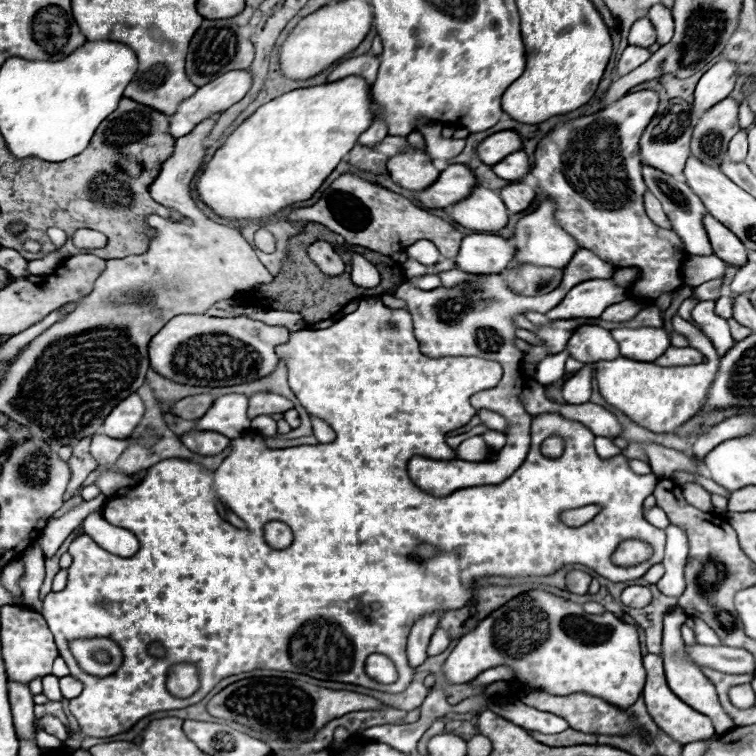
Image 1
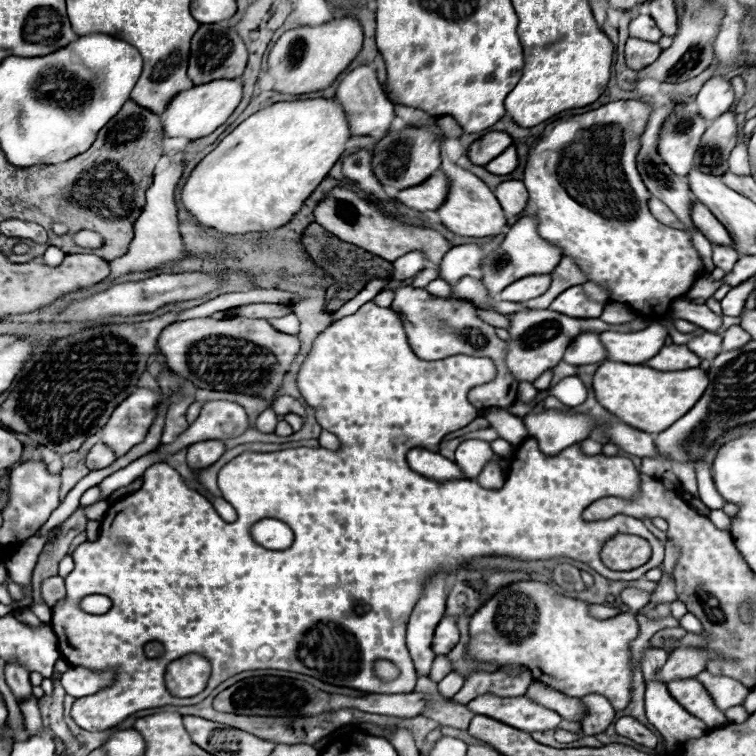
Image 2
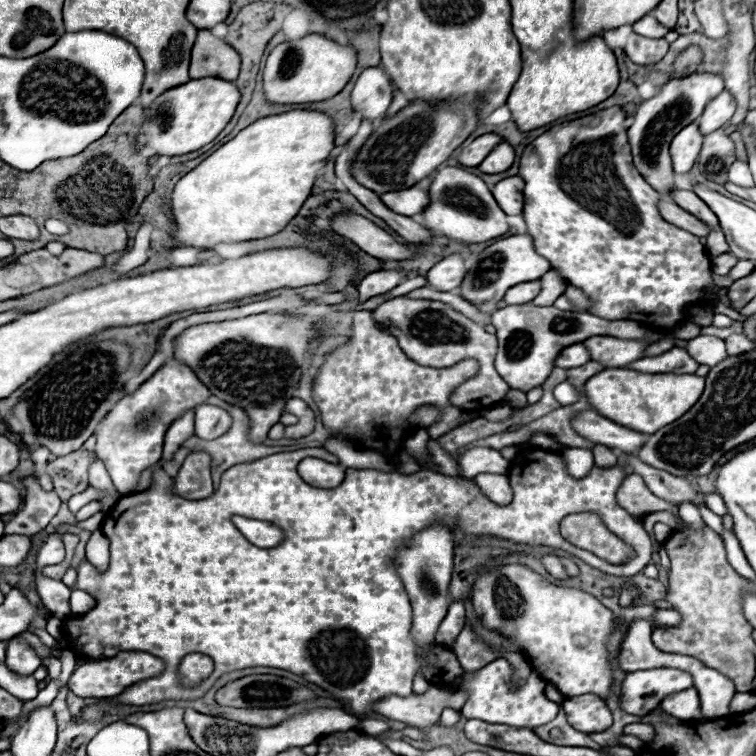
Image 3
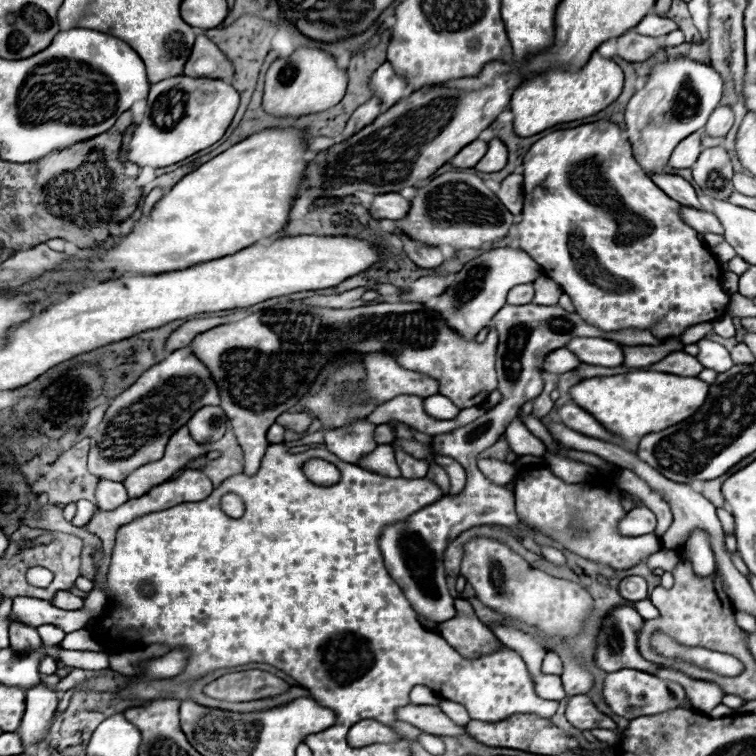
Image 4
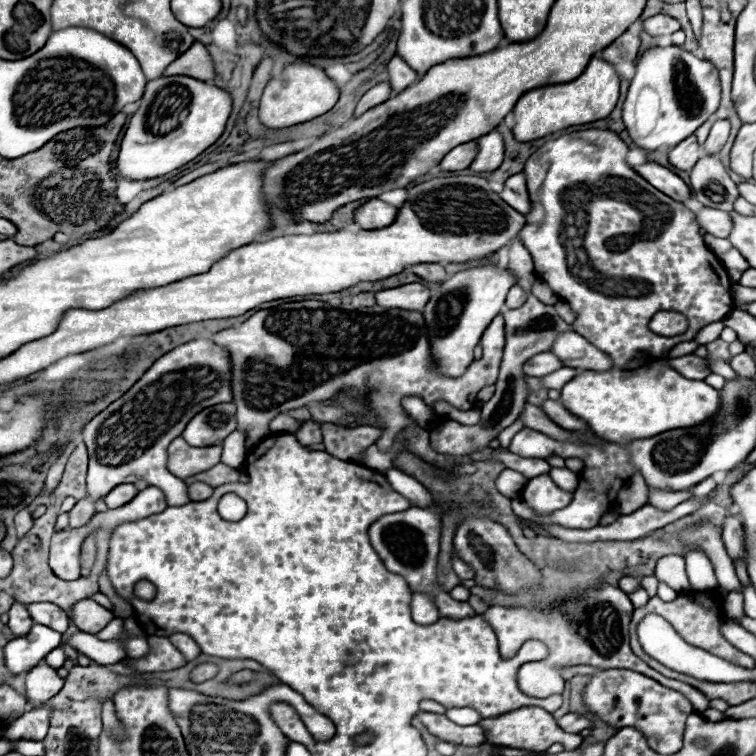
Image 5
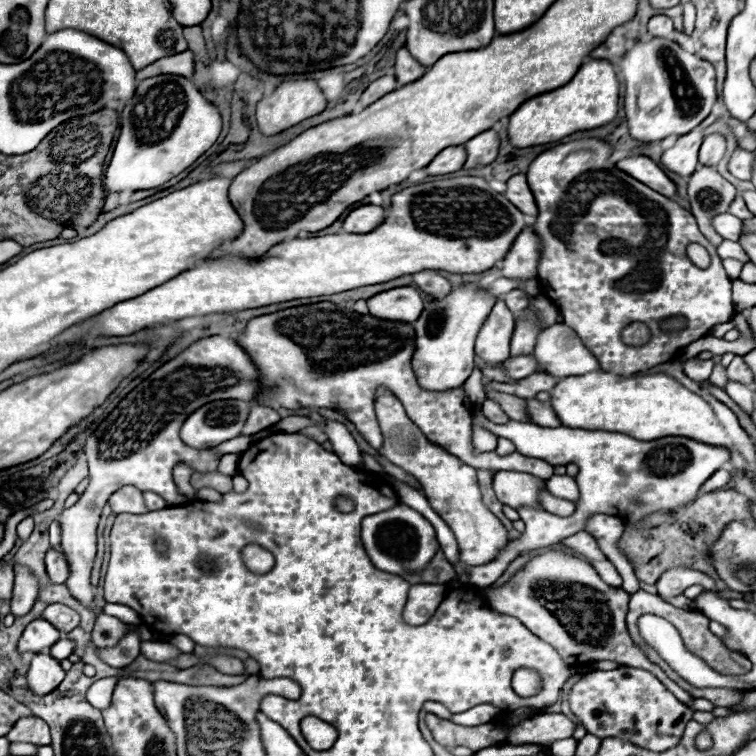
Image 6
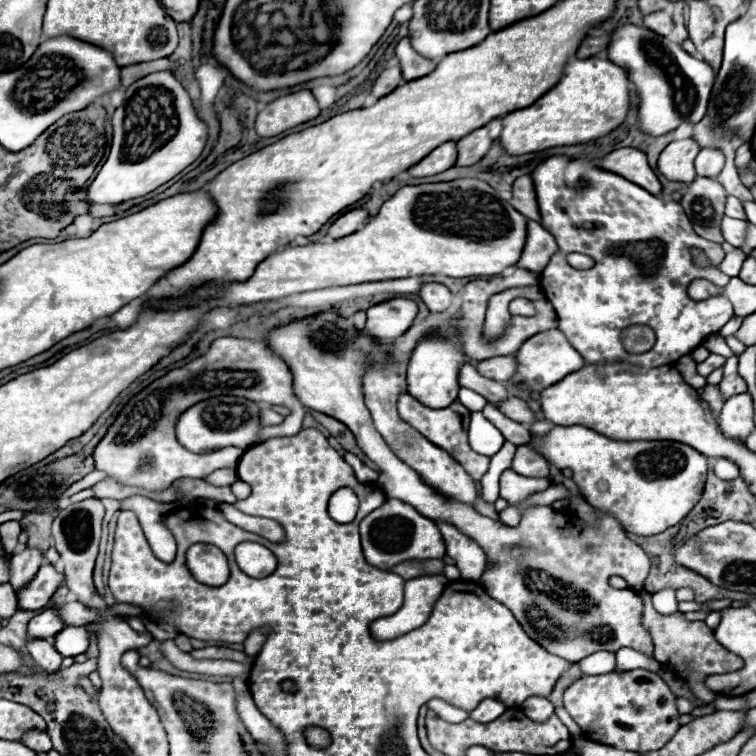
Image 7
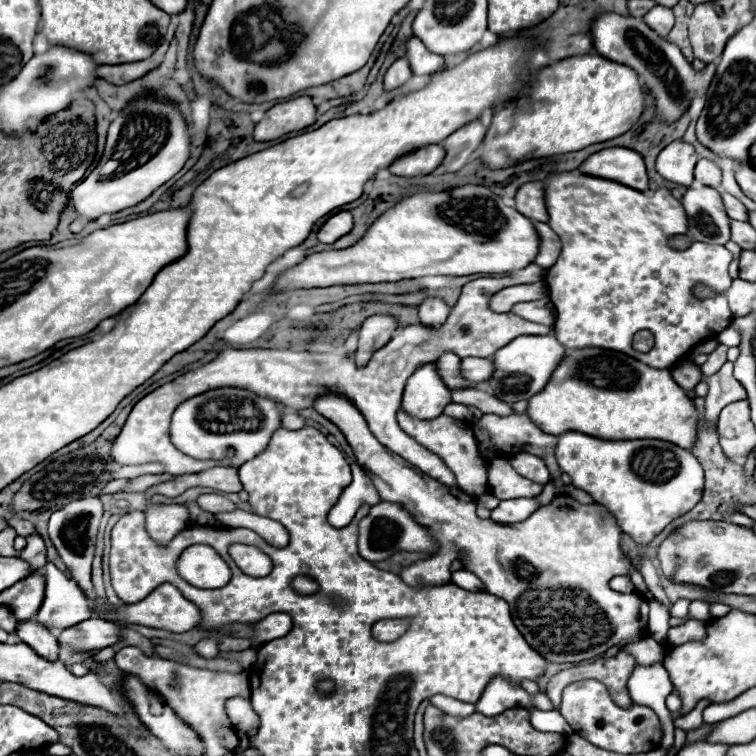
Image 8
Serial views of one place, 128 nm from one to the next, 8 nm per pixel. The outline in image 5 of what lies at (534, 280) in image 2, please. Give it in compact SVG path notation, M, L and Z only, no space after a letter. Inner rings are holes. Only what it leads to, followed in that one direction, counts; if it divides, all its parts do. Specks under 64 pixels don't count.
M516 284L516 286L512 286L512 288L510 288L510 292L508 292L506 308L518 308L518 306L522 306L522 304L524 304L524 300L526 300L526 298L528 298L526 290L524 290L524 288L520 288L520 286Z

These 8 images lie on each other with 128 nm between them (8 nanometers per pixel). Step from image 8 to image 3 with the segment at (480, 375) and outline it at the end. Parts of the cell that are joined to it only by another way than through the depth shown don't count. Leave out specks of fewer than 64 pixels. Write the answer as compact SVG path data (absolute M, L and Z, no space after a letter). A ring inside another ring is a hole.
M584 342L572 344L570 348L562 350L562 354L556 358L556 366L560 368L578 368L586 362L590 362L590 352L586 350Z

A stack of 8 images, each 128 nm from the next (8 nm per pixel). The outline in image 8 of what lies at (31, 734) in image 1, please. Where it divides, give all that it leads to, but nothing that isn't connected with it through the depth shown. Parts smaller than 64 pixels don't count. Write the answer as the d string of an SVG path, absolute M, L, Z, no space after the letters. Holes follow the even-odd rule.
M30 536L26 548L20 552L20 558L30 564L32 570L40 570L46 566L46 546L40 536Z

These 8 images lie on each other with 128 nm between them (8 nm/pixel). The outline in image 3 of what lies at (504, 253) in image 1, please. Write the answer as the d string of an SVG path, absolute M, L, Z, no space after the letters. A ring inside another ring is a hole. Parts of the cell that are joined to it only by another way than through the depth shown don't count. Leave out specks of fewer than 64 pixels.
M462 254L446 256L438 264L434 264L426 274L428 284L440 292L450 292L450 290L458 288L458 284L462 284L464 276L466 276L466 264L464 264Z

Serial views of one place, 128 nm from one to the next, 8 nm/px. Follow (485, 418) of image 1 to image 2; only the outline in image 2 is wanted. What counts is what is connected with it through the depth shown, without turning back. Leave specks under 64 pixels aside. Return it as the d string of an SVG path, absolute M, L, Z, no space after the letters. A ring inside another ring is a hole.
M490 408L484 418L490 422L490 426L498 432L500 438L504 438L510 444L522 444L528 438L528 430L522 422L522 418L506 412L506 410L498 410L498 408Z

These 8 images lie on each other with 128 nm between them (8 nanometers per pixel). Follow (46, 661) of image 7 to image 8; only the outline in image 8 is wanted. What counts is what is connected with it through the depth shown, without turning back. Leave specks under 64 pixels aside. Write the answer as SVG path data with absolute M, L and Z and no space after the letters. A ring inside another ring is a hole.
M26 620L18 626L16 634L20 636L20 640L24 644L28 644L30 648L34 648L34 652L38 656L42 656L44 660L58 660L58 652L60 652L60 646L58 646L58 640L56 636L44 628L42 624L36 624L34 620Z

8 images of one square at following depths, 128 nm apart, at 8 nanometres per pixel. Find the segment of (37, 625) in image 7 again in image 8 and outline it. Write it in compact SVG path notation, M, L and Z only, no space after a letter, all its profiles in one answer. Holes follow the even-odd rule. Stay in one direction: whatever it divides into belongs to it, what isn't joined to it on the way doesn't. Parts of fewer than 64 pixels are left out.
M52 562L46 564L46 598L36 614L36 622L44 624L52 632L62 632L62 628L70 628L86 618L90 618L90 608L94 608L94 600L88 600L86 594L76 586L74 580L66 578Z

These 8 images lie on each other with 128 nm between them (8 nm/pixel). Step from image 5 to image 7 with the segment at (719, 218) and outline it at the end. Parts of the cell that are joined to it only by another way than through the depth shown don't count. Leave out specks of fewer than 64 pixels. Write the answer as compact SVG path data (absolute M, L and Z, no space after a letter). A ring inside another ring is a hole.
M724 216L720 230L722 230L722 236L724 236L726 242L740 248L744 244L744 238L746 238L746 226L748 226L746 220L736 220L736 218Z

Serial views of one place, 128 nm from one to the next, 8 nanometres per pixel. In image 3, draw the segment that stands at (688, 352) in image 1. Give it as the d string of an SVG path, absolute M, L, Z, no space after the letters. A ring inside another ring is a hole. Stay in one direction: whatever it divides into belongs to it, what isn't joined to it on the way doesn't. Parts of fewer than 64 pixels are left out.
M670 348L664 354L640 358L628 364L630 370L640 370L646 374L664 374L664 372L678 372L678 374L694 374L698 370L698 362L684 350L684 348Z

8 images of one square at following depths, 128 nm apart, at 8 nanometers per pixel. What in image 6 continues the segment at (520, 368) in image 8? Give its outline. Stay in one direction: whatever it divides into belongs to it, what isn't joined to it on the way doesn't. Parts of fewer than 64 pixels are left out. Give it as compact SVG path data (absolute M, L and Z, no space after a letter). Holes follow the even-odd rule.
M554 324L538 336L534 358L540 364L540 372L560 378L600 370L600 362L596 360L596 356L566 324Z

